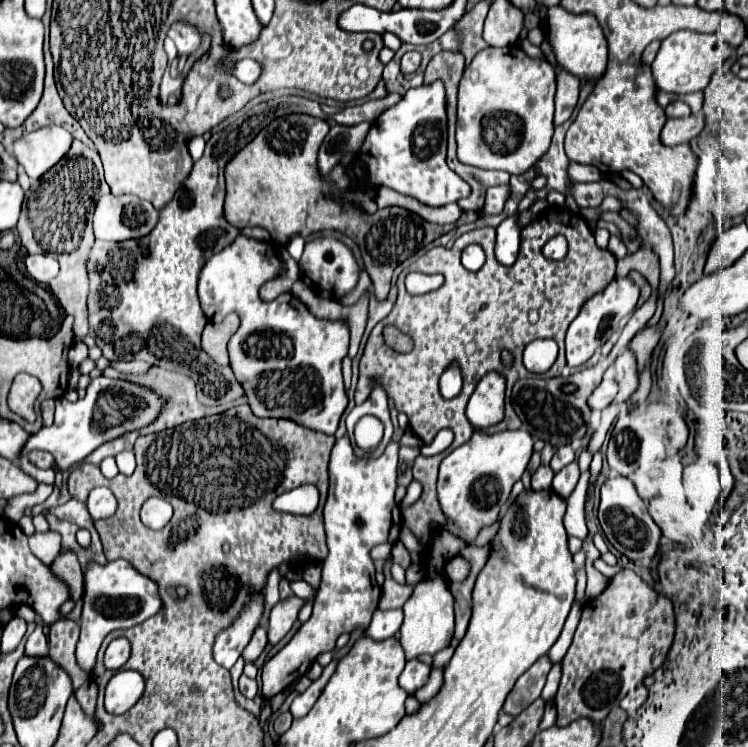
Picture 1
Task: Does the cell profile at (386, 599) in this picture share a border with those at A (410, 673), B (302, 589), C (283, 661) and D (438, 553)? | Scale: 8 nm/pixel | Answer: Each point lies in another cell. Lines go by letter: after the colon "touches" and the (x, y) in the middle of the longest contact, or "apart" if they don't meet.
A: apart
B: apart
C: touches (379, 597)
D: touches (409, 596)

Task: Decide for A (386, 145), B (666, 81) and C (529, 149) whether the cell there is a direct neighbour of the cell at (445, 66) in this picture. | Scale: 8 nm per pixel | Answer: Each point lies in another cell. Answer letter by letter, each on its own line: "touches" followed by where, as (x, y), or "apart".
A: touches (444, 90)
B: apart
C: touches (458, 89)

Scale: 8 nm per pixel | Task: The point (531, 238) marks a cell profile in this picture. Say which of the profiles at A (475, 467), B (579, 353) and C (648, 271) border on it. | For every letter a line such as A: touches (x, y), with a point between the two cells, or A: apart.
A: touches (465, 442)
B: touches (575, 318)
C: touches (616, 267)

